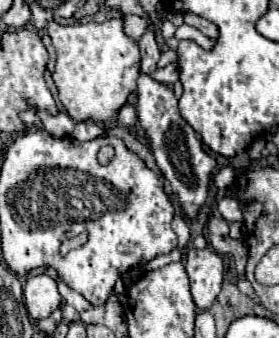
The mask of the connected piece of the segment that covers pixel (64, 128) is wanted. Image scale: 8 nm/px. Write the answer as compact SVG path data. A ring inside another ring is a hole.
M37 111L37 115L41 117L47 133L51 133L53 137L67 137L73 133L73 127L75 127L75 121L67 115L67 113L59 113L57 117L51 117L43 111Z

